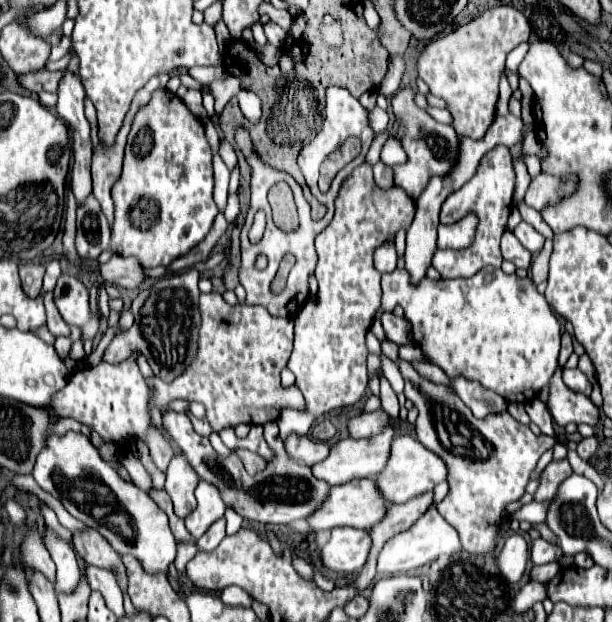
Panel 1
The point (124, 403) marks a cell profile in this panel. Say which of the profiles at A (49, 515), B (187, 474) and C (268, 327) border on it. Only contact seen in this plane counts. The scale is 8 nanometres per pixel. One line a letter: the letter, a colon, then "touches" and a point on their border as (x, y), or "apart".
A: apart
B: touches (170, 459)
C: touches (148, 394)

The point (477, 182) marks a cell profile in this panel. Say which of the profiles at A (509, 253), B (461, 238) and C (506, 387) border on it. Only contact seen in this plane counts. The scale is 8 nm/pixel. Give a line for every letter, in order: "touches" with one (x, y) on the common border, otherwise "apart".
A: touches (500, 245)
B: touches (456, 223)
C: touches (471, 275)

